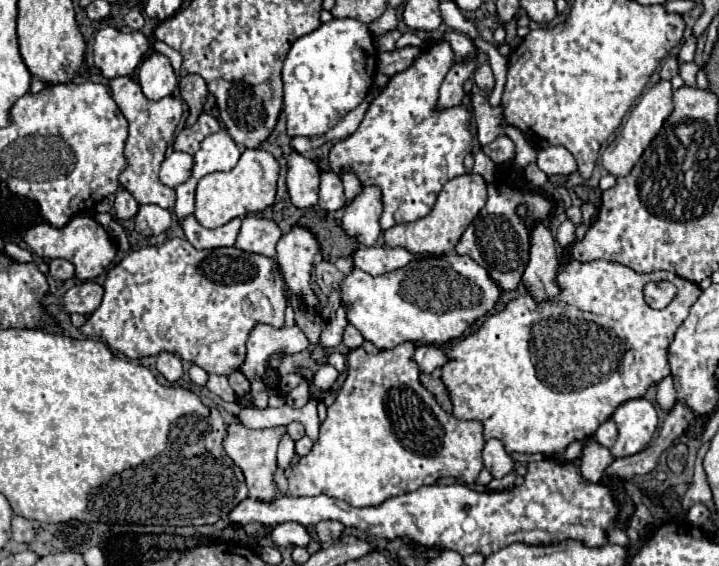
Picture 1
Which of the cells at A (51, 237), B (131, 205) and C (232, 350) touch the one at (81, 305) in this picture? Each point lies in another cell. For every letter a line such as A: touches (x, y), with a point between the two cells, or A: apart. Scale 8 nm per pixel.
A: touches (85, 281)
B: apart
C: touches (100, 302)

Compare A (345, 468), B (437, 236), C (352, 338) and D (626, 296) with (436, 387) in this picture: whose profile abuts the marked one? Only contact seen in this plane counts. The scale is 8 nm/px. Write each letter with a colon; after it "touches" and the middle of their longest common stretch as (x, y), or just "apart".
A: touches (432, 395)
B: apart
C: apart
D: touches (449, 393)

